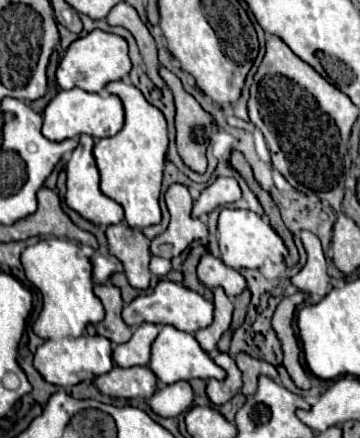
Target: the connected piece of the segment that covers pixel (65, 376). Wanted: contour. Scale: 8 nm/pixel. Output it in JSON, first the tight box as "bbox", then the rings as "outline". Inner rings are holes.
{"bbox":[35,335,113,387],"outline":[[[99,335],[95,337],[69,337],[69,339],[49,339],[45,341],[37,351],[35,351],[35,369],[43,375],[45,381],[67,387],[67,385],[77,385],[85,379],[95,379],[107,371],[113,369],[113,359],[111,359],[111,341],[103,339]]]}

